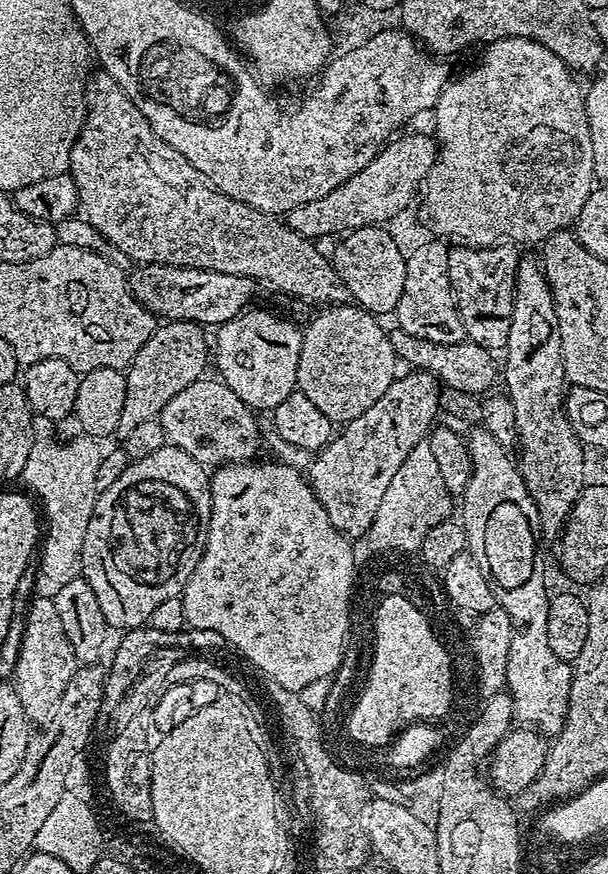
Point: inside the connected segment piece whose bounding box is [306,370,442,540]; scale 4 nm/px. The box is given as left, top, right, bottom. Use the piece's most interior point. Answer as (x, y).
(350, 476)

